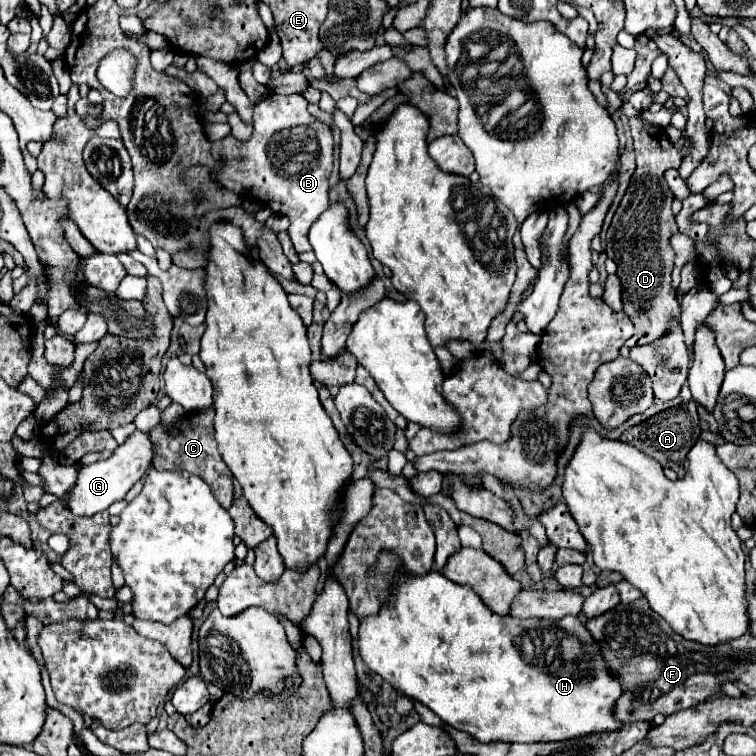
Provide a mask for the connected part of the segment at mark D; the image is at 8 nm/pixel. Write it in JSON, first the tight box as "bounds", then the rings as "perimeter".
{"bounds":[605,118,681,348],"perimeter":[[[631,118],[631,136],[635,140],[637,170],[633,174],[633,180],[627,188],[627,194],[621,200],[621,204],[613,216],[613,222],[607,230],[607,236],[605,236],[605,254],[617,264],[617,276],[623,284],[623,310],[635,326],[635,334],[625,342],[627,348],[645,346],[645,344],[655,342],[655,338],[661,338],[663,334],[667,334],[673,328],[669,324],[671,318],[681,318],[681,308],[679,308],[679,302],[675,298],[675,288],[671,286],[675,252],[669,244],[671,234],[677,232],[677,224],[675,224],[675,216],[671,212],[673,192],[669,190],[669,186],[665,182],[665,172],[669,168],[681,166],[681,154],[677,152],[677,148],[671,146],[669,138],[665,136],[665,130],[661,130],[657,126],[649,126],[639,118]]]}

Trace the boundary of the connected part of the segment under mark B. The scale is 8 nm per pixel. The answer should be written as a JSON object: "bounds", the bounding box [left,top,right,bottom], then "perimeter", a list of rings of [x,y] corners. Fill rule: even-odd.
{"bounds":[205,86,333,254],"perimeter":[[[312,86],[302,94],[306,100],[301,94],[273,94],[257,104],[253,112],[253,136],[249,142],[239,142],[227,136],[227,124],[209,124],[205,128],[207,138],[217,140],[213,142],[211,154],[227,162],[225,168],[217,174],[219,182],[223,182],[227,190],[233,190],[241,196],[247,196],[247,188],[251,188],[253,198],[267,204],[275,214],[287,216],[291,220],[289,236],[299,254],[311,250],[307,232],[315,218],[319,218],[319,214],[329,208],[329,174],[333,168],[331,130],[329,126],[319,124],[307,112],[307,101],[318,103],[321,94]]]}

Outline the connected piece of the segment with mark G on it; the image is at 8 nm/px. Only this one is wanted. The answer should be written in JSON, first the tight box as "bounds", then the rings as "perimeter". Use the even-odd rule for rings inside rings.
{"bounds":[63,432,153,516],"perimeter":[[[135,432],[125,444],[117,446],[111,458],[99,460],[89,466],[81,466],[73,490],[67,496],[63,496],[63,504],[71,508],[75,516],[93,516],[97,512],[107,510],[113,502],[123,500],[129,488],[145,476],[145,472],[151,468],[151,460],[153,460],[153,444],[149,436],[143,432]]]}

